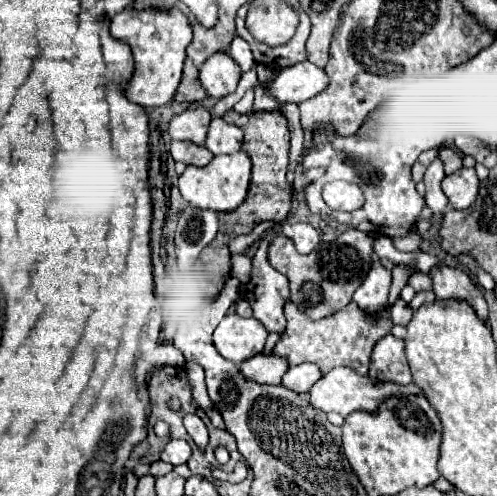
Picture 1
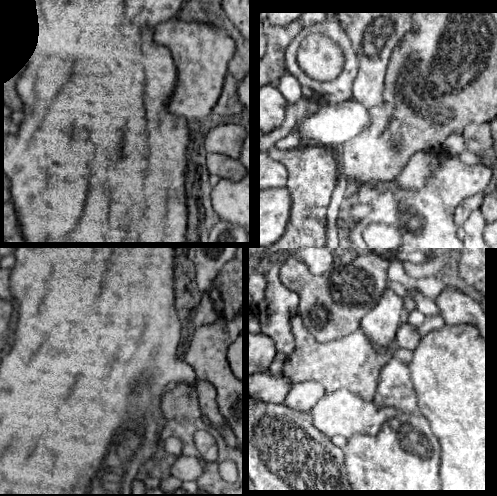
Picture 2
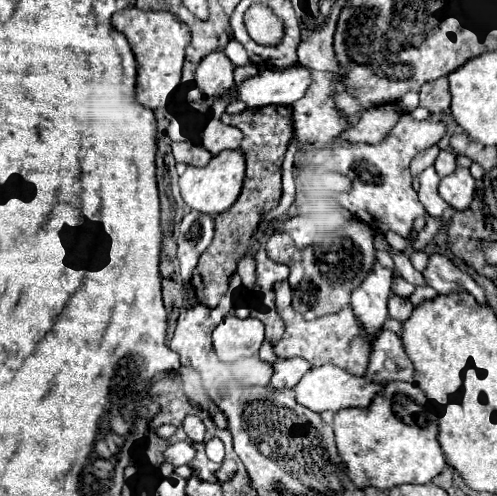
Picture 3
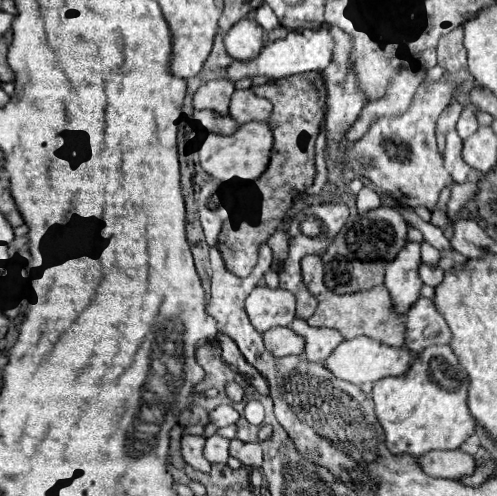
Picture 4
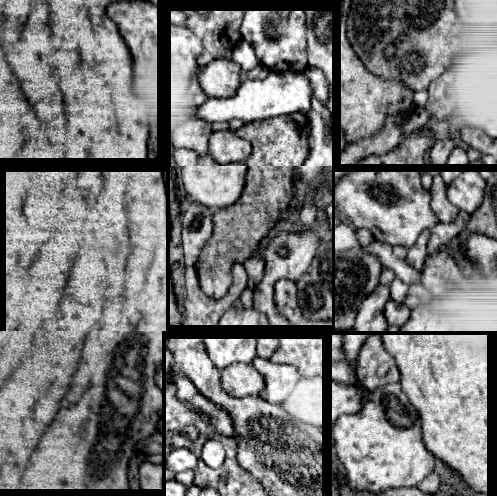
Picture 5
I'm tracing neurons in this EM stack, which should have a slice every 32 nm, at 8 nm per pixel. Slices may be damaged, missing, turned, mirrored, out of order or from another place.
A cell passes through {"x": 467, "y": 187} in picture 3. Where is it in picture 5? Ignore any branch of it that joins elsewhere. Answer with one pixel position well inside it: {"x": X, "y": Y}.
{"x": 466, "y": 194}

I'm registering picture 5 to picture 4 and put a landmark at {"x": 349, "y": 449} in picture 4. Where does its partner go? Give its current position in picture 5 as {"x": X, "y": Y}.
{"x": 313, "y": 493}

